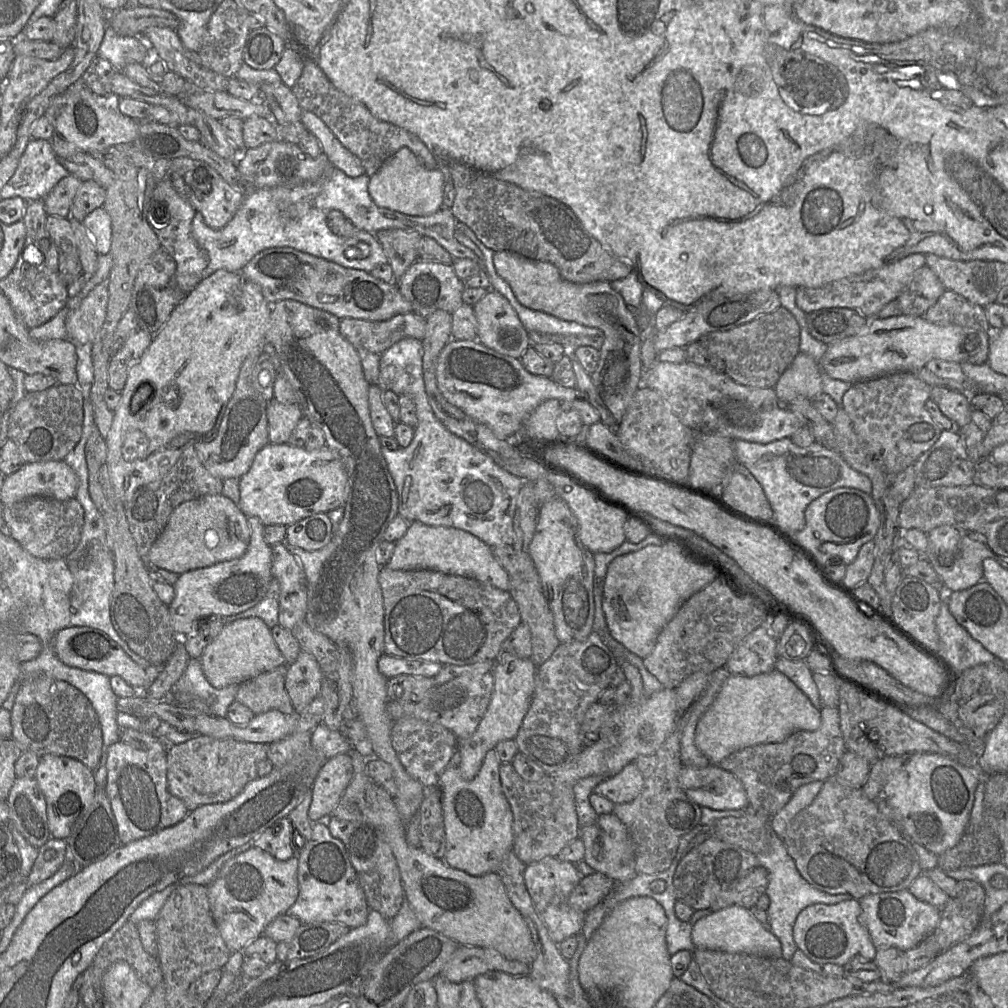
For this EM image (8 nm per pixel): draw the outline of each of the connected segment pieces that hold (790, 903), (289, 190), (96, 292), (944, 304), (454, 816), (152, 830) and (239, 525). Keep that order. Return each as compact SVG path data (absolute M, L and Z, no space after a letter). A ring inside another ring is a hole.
M770 822L768 824L768 834L770 842L769 852L756 855L757 866L764 867L768 871L769 884L766 889L766 895L770 898L770 904L766 912L772 926L772 933L781 943L782 957L787 961L791 961L798 950L793 937L793 928L799 913L810 905L821 903L837 904L853 898L848 894L829 894L810 885L799 873L783 841L771 828Z
M329 166L324 174L313 182L295 187L259 188L245 196L232 220L222 229L209 227L202 214L196 211L192 221L192 236L208 255L208 265L202 273L203 279L220 269L240 272L255 255L272 247L291 247L345 268L370 272L380 262L388 262L381 244L375 237L375 233L383 229L416 231L422 236L433 238L454 259L478 260L471 249L457 240L455 230L458 221L451 207L442 207L437 213L428 216L411 216L379 207L368 192L369 180L370 176L366 174L349 177L343 171ZM332 210L341 212L357 229L352 236L339 236L332 232L326 219ZM358 243L368 246L369 255L364 258L348 258L346 249Z
M107 283L95 286L75 309L68 311L67 339L74 344L92 344L105 321L107 304Z
M946 289L938 301L922 317L938 325L958 325L963 327L968 334L964 341L964 352L968 354L968 362L972 364L987 362L989 342L994 334L994 330L988 322L984 307L973 304L963 296Z
M495 750L486 753L477 776L466 781L458 767L447 767L439 777L446 851L443 861L471 876L496 873L504 857L513 851L513 814L502 790L501 761Z
M118 741L108 748L105 791L117 822L118 835L123 845L153 835L182 821L189 813L185 803L172 795L167 785L167 749L140 750Z
M207 494L177 506L151 546L148 560L158 568L182 574L241 557L249 544L247 516L222 494Z

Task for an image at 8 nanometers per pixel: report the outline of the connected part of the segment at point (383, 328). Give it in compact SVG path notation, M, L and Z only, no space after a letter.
M413 311L395 315L383 321L371 321L357 318L344 318L340 320L340 333L357 351L366 381L368 384L378 384L380 358L385 350L403 338L411 337L420 341L425 336L427 318Z

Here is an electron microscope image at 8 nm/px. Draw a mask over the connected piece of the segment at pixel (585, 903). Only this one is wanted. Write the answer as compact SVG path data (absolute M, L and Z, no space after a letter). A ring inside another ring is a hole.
M602 873L584 877L568 897L569 905L587 913L601 903L616 887L616 882Z

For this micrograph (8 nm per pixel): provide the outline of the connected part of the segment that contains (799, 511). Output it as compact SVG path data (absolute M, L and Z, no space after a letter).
M791 437L766 444L733 439L733 447L737 461L745 465L761 485L773 510L774 521L791 534L805 527L806 507L826 492L849 487L871 495L872 483L867 476L851 468L835 450L815 441L808 447L800 447Z

